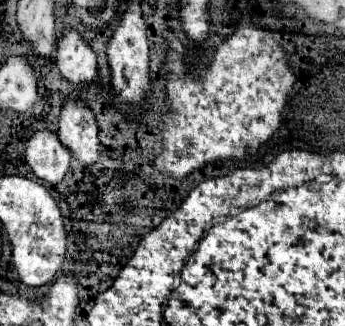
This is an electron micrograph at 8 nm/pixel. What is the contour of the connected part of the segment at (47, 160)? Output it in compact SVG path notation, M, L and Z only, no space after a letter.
M34 131L26 141L26 163L36 177L60 183L70 165L70 151L52 131Z

